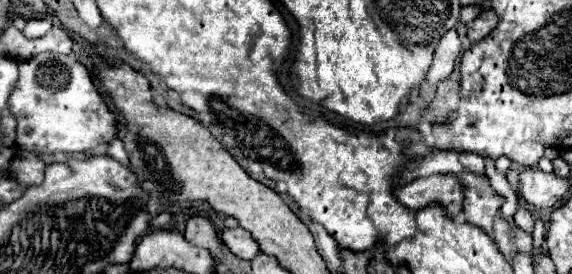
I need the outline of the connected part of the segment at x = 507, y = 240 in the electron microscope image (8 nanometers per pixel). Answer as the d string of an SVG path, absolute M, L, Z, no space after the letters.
M496 215L494 239L498 243L500 253L508 257L516 257L518 253L524 251L532 253L532 237L526 235L522 229L518 229L514 221L504 221L500 215Z

